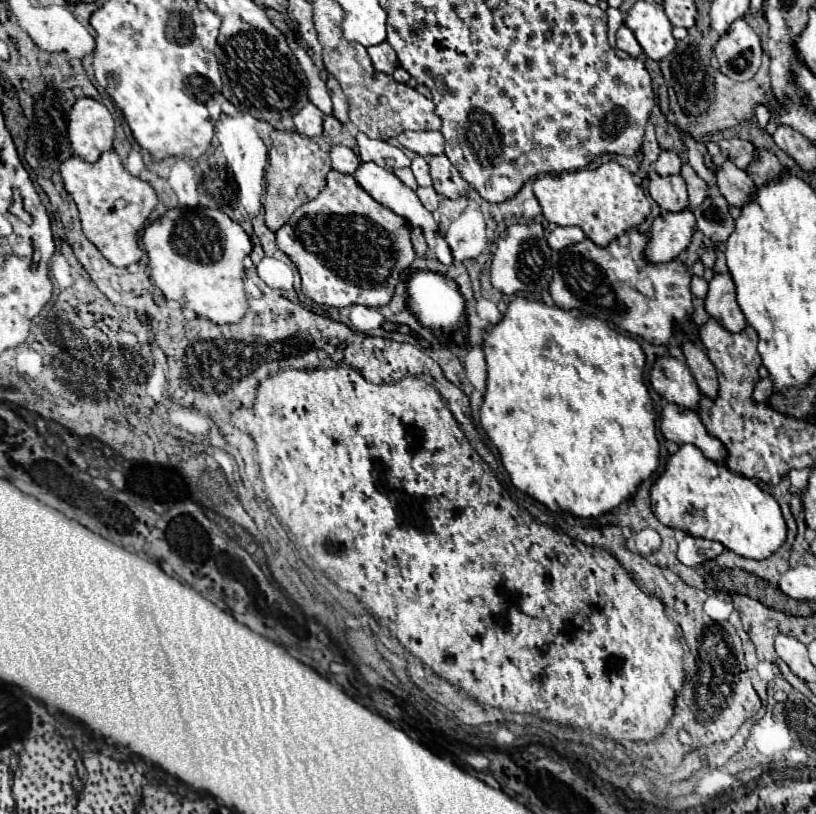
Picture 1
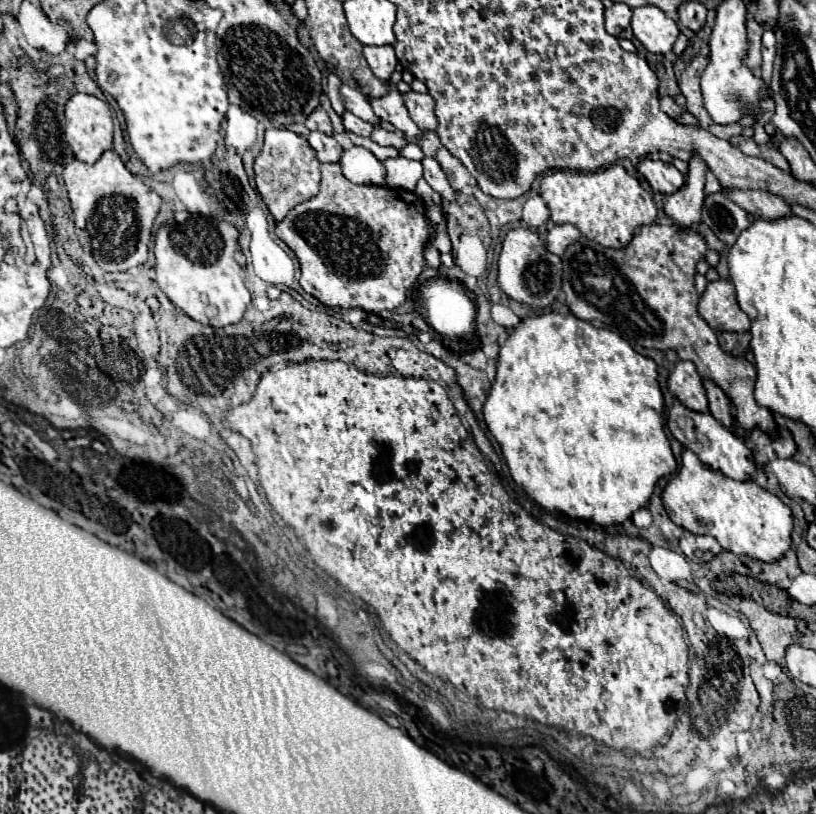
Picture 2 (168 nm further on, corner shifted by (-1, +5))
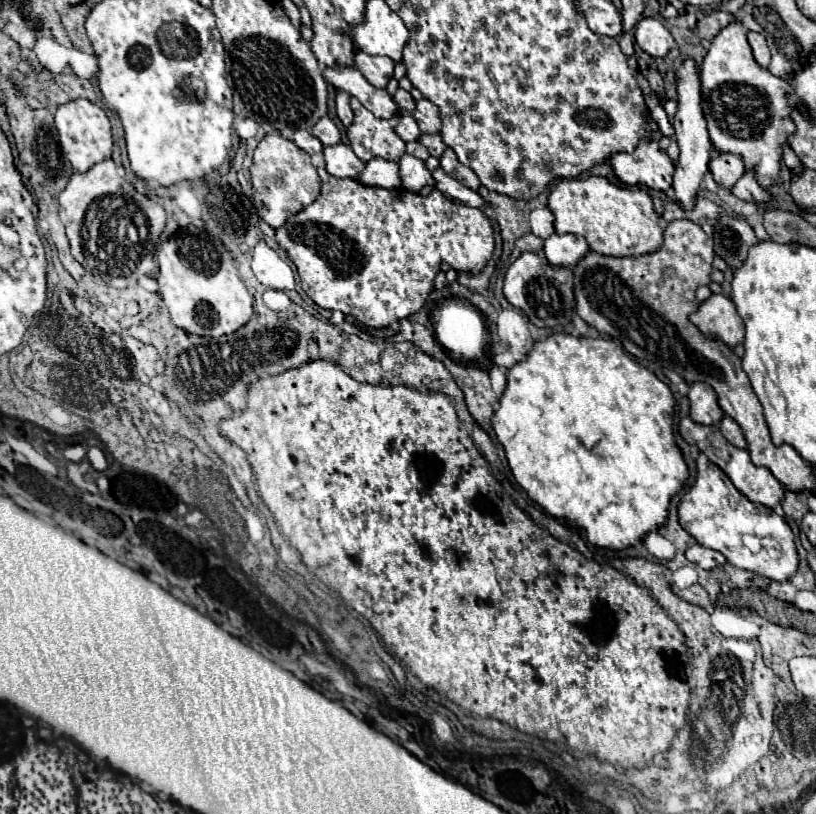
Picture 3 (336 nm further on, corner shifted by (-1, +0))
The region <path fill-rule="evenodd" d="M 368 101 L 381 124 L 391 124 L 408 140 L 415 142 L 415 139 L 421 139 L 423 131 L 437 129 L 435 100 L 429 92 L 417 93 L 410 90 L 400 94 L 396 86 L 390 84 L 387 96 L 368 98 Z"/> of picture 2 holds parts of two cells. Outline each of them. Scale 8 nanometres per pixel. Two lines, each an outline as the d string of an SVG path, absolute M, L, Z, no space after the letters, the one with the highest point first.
M390 84L390 92L387 96L368 98L368 101L381 124L391 124L394 129L401 131L402 136L413 142L415 139L421 139L423 131L409 116L407 108L404 107L402 94L396 86Z
M410 90L402 94L404 107L407 108L409 116L422 131L435 131L438 126L435 116L435 100L429 92L415 92Z

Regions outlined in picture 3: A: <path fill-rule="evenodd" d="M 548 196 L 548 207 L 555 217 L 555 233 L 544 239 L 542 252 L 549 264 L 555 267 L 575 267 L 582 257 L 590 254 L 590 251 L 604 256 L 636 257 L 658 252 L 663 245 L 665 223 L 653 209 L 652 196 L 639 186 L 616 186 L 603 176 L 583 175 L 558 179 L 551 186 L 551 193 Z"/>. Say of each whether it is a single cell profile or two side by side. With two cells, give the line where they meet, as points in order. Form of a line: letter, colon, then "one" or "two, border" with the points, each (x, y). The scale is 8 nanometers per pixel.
A: two, border (555, 233), (574, 233), (580, 235), (590, 250)

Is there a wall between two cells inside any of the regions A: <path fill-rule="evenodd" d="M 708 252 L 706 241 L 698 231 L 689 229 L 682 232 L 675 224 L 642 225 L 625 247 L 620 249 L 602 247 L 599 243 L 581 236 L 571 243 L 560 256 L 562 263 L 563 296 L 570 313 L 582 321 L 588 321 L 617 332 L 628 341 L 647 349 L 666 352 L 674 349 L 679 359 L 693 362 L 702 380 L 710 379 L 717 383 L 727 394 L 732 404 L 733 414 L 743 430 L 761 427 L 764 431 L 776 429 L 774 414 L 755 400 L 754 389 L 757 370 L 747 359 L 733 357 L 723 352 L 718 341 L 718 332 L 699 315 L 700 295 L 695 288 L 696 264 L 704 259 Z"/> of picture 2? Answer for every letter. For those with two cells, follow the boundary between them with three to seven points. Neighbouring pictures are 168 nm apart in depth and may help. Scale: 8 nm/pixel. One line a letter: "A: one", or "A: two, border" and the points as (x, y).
A: one

